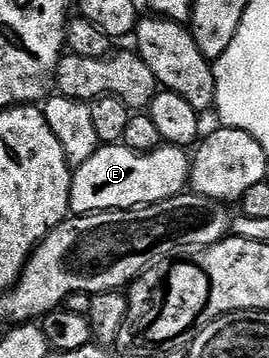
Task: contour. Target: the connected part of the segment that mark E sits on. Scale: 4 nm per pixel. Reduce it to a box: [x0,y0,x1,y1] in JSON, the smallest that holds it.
[68,145,190,217]

